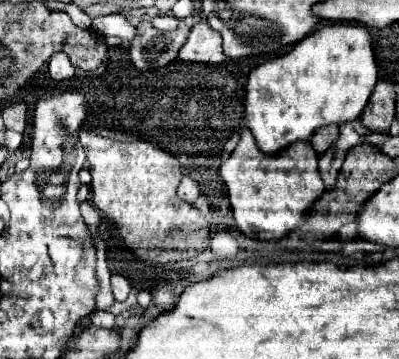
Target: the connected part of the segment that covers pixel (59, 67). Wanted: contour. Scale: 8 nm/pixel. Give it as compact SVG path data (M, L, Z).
M62 52L52 56L52 60L48 62L48 72L56 82L74 78L74 66L70 64L70 58L66 58L66 54L62 54Z

